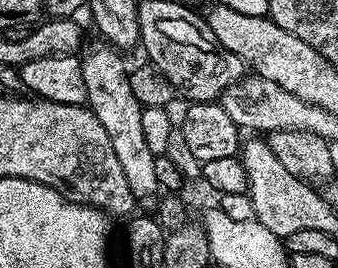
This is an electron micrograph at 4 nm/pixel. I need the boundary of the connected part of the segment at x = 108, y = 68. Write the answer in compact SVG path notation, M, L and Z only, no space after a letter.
M96 38L92 45L83 49L80 56L82 78L86 82L86 104L92 113L102 122L106 134L110 137L110 146L114 146L114 154L122 166L122 174L126 174L126 182L130 182L130 190L137 201L144 202L161 191L157 175L154 174L156 155L146 143L142 135L142 114L144 108L134 98L134 90L130 90L130 68L124 65L119 51L103 39Z

